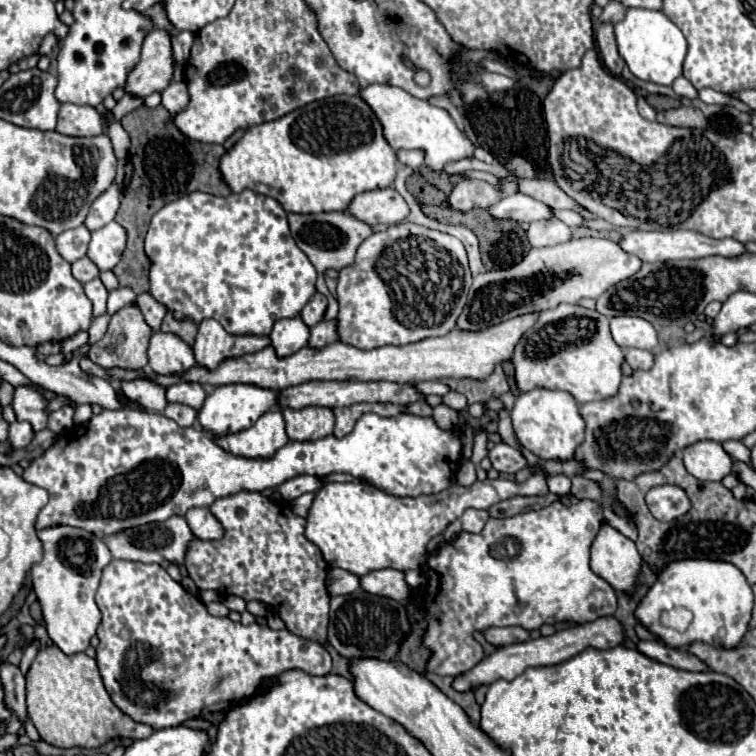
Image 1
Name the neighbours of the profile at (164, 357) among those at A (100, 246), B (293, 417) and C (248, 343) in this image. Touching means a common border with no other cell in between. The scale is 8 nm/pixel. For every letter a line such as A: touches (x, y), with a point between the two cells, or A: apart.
A: apart
B: apart
C: touches (194, 354)

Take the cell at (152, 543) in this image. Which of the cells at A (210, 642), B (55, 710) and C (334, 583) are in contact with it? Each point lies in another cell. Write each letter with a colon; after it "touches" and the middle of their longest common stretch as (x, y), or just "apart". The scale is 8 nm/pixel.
A: touches (139, 561)
B: apart
C: apart

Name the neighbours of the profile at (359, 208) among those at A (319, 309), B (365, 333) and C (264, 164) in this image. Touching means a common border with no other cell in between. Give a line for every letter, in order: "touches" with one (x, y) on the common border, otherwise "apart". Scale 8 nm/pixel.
A: apart
B: touches (392, 224)
C: touches (364, 192)

